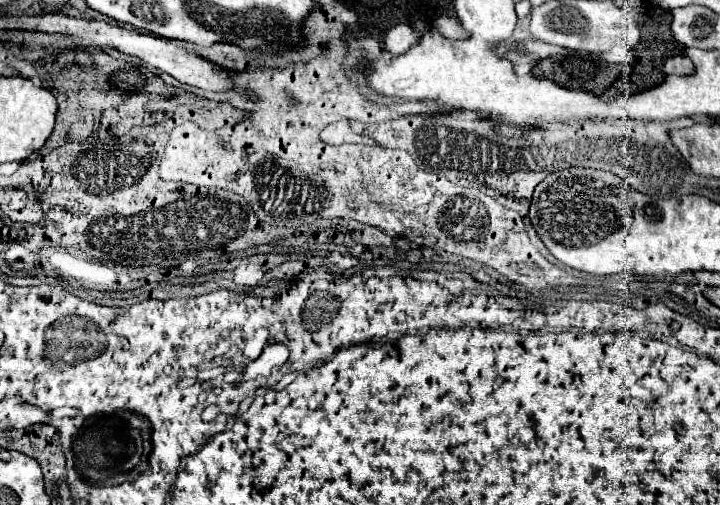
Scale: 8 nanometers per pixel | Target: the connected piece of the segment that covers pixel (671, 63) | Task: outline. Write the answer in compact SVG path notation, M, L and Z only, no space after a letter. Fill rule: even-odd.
M678 55L678 57L670 57L664 63L664 71L666 71L666 75L692 75L694 65L686 55Z

